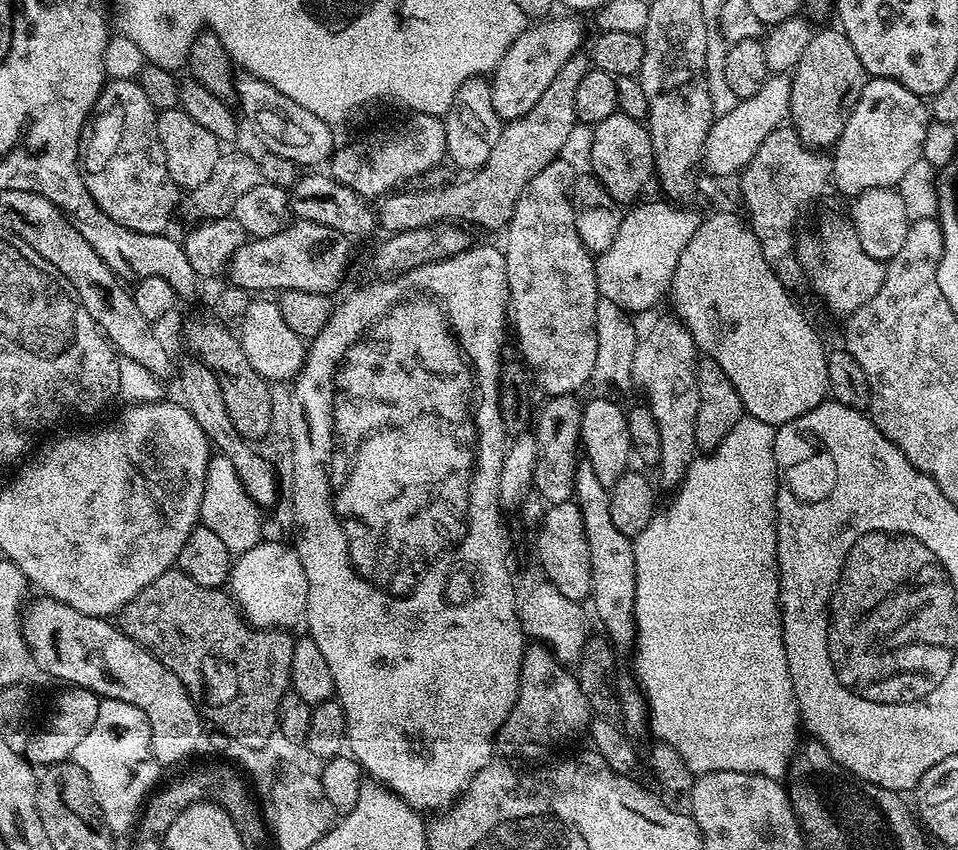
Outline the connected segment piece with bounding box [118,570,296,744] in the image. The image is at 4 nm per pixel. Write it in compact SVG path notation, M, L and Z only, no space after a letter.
M179 570L158 574L124 607L118 616L119 627L133 642L145 648L162 666L178 674L178 682L186 686L208 724L221 724L232 732L229 741L241 739L244 744L256 743L268 736L272 724L278 722L280 700L290 690L290 661L294 658L296 640L283 628L255 628L244 618L227 591L198 586Z

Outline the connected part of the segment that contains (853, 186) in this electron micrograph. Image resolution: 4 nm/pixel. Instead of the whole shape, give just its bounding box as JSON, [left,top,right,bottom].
[830,78,930,198]

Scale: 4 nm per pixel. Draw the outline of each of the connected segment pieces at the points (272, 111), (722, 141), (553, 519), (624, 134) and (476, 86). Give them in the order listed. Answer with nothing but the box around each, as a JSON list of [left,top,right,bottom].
[[236,73,336,167],[703,75,791,178],[536,500,592,602],[587,110,656,206],[442,76,502,174]]

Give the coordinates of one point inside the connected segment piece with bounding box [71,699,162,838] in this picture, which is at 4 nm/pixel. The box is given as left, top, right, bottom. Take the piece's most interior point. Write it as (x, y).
(116, 757)

